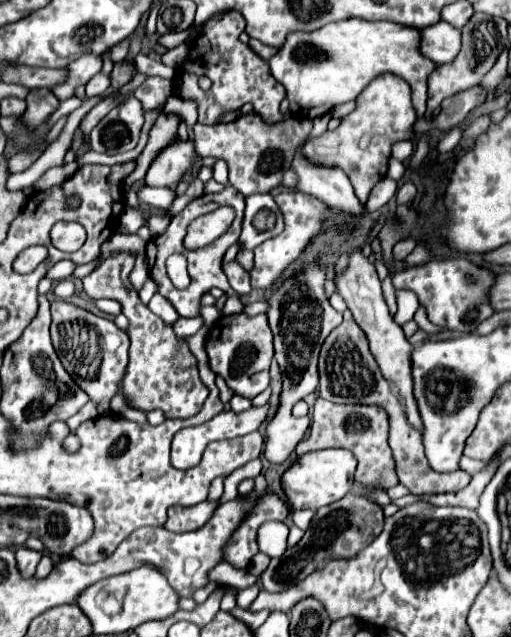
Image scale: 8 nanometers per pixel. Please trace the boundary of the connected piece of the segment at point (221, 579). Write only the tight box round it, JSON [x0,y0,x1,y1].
[208,561,256,589]

